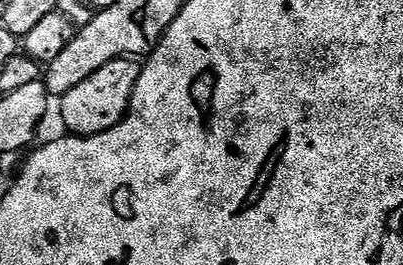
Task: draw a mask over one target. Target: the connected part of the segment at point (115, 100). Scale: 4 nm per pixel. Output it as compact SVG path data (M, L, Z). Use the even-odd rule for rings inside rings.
M118 58L105 64L105 68L97 68L97 72L89 76L89 80L81 80L81 84L73 88L73 92L62 95L60 102L63 103L59 106L59 114L63 117L64 128L67 129L64 131L71 136L88 138L116 126L131 107L133 88L137 88L140 69L138 61Z

